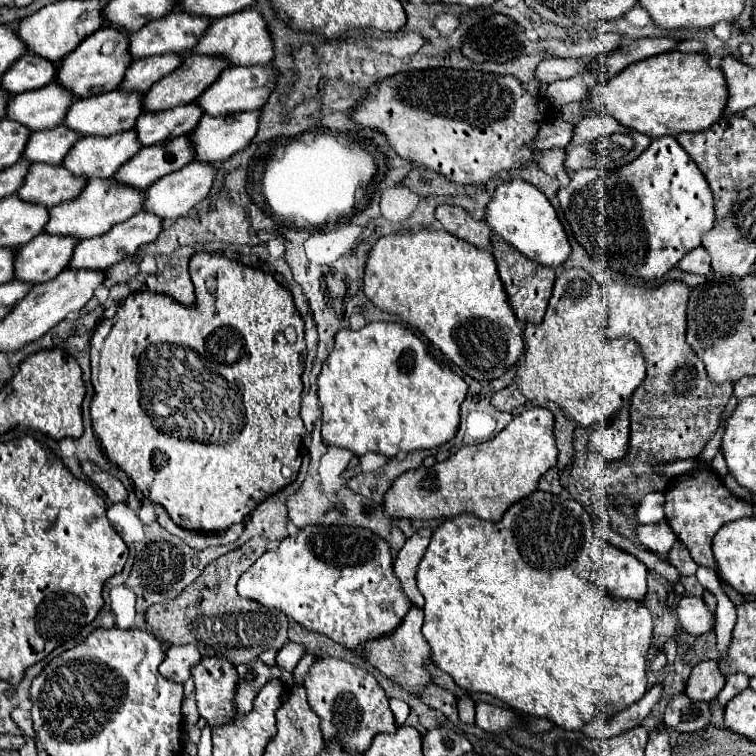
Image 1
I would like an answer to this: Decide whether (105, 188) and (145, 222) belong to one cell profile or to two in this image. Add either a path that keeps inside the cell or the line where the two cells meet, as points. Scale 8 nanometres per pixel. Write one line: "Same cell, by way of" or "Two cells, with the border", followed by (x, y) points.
Two cells, with the border (100, 236), (108, 233), (110, 229), (114, 228), (114, 225), (126, 221), (126, 219), (133, 217), (136, 213), (140, 213), (140, 211), (144, 211)

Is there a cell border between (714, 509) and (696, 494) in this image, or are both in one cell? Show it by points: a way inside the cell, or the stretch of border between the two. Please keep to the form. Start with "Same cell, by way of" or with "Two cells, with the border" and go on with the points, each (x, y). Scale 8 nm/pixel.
Same cell, by way of (715, 502), (707, 502)

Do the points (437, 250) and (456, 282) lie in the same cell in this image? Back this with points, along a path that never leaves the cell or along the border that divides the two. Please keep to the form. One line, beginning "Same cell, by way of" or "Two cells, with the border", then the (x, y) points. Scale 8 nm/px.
Same cell, by way of (448, 266)

